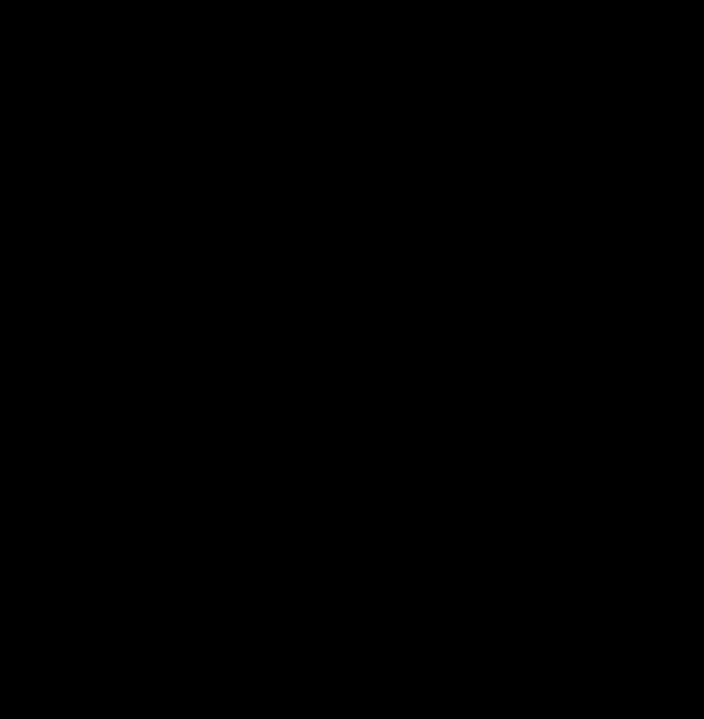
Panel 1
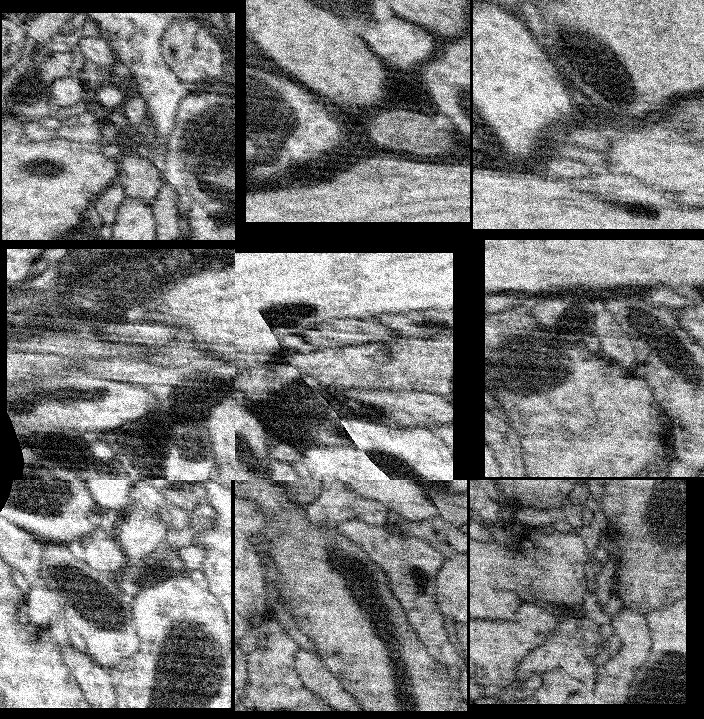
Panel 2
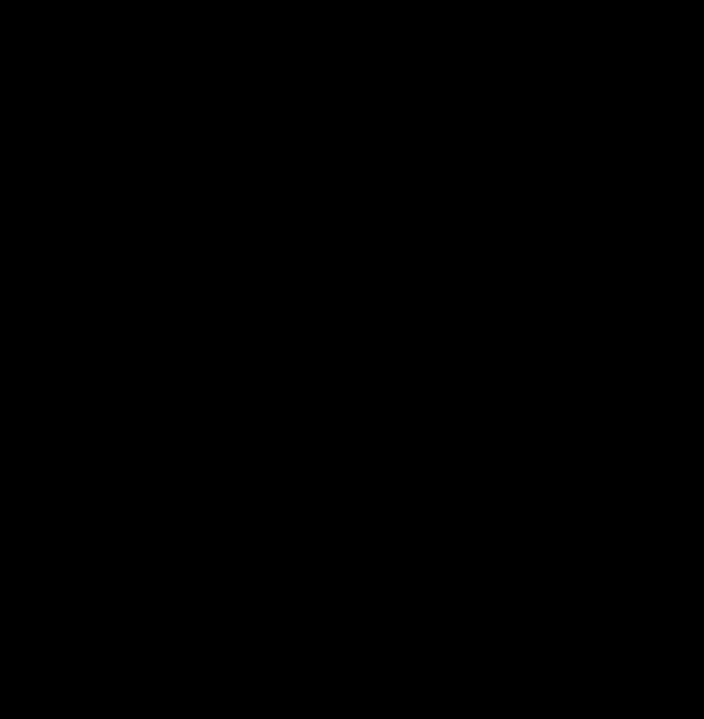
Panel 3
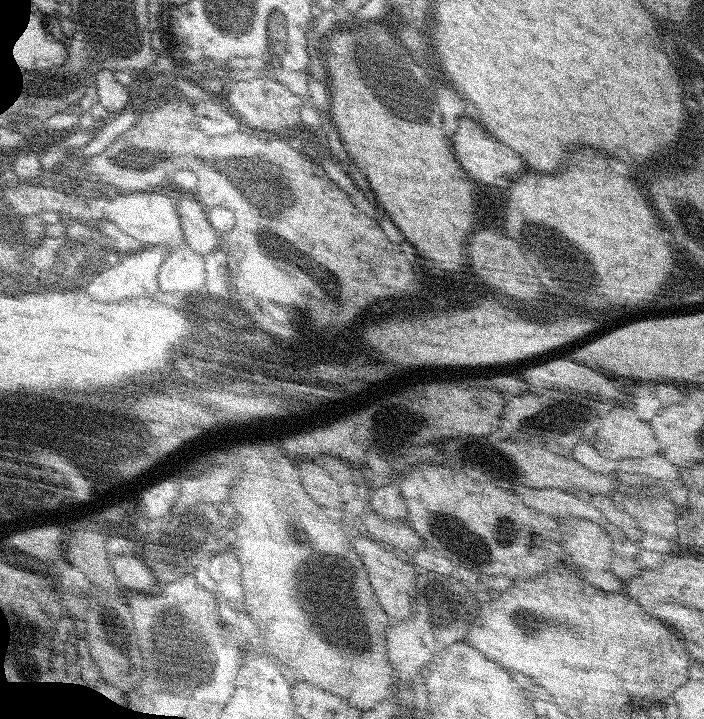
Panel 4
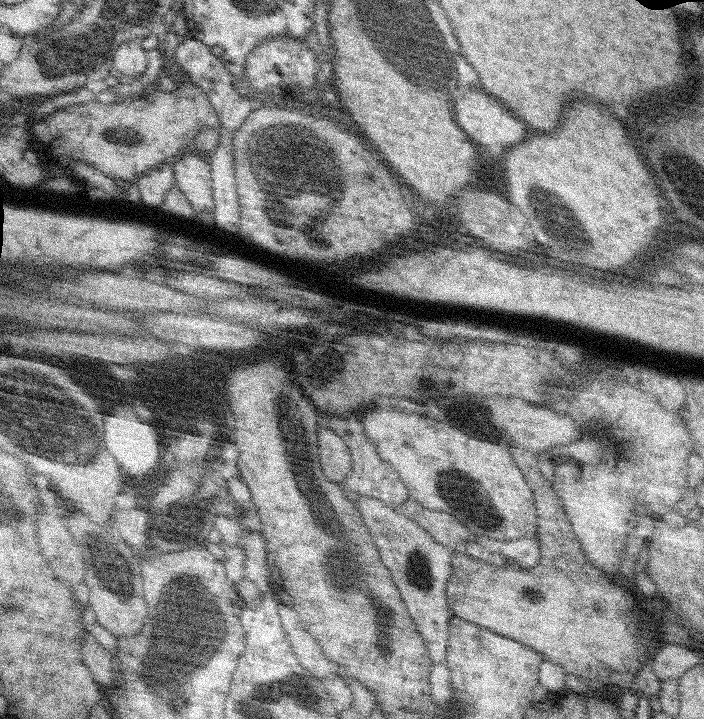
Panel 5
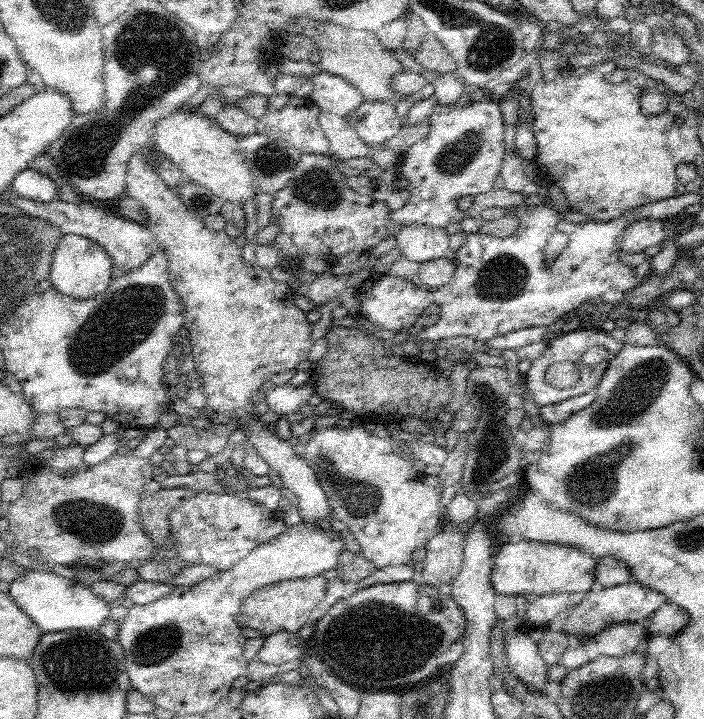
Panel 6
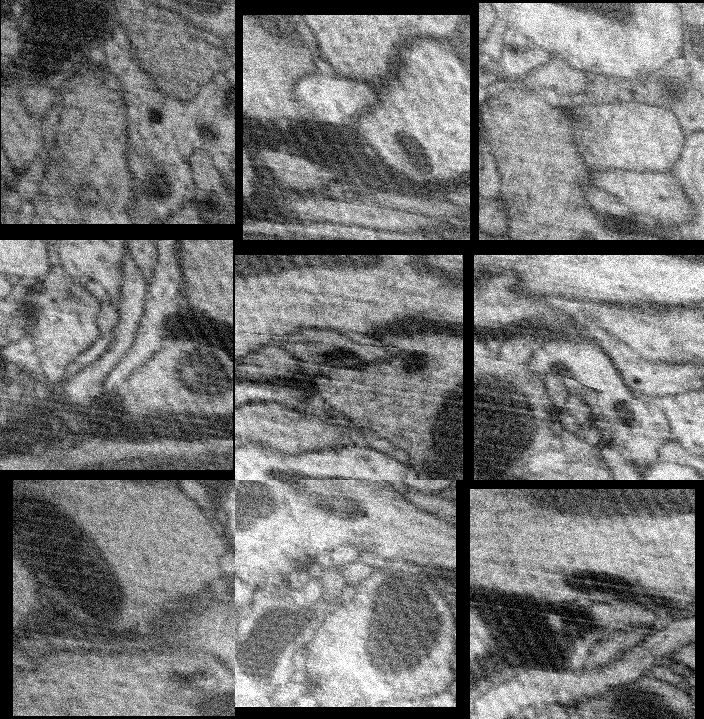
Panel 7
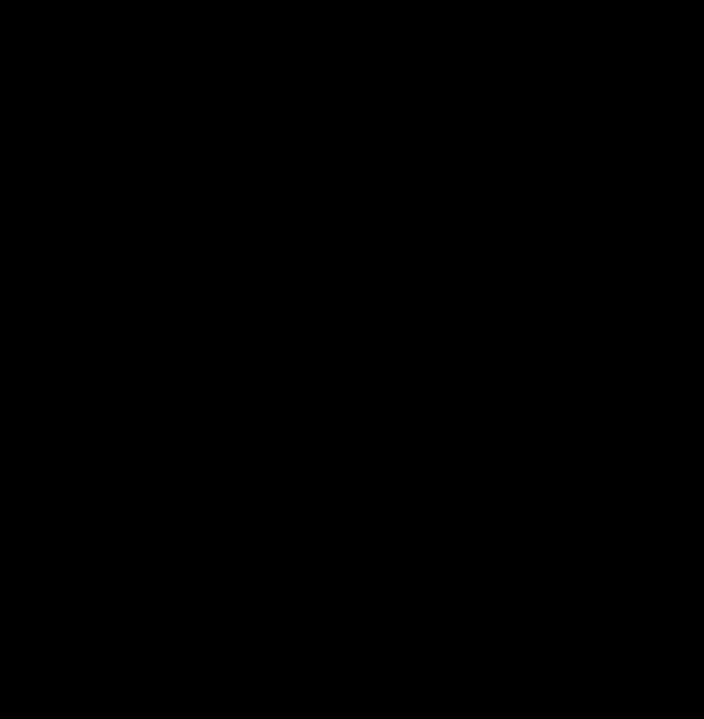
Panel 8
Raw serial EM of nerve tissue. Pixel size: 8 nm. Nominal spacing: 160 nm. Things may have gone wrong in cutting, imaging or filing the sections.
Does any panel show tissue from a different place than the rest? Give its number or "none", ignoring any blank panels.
6

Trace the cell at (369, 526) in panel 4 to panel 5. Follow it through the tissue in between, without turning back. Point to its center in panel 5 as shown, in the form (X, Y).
(443, 528)

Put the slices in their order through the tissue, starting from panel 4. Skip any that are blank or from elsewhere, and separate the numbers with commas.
4, 5, 2, 7

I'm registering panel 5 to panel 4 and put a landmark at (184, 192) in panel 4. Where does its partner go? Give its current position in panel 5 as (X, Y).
(198, 171)

